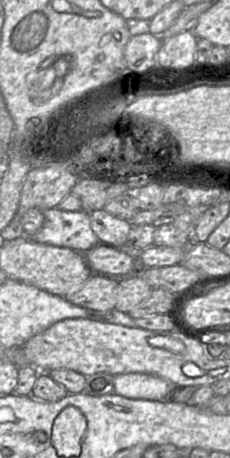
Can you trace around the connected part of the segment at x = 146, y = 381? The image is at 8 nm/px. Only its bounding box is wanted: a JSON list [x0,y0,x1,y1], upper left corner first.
[114,373,172,401]

